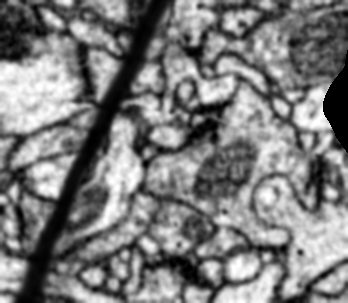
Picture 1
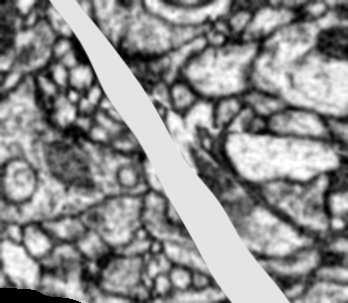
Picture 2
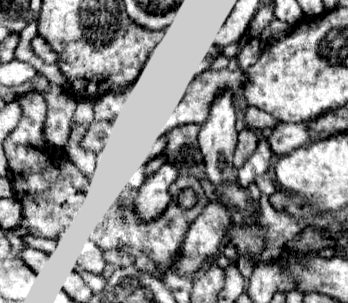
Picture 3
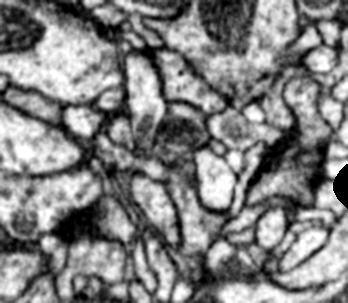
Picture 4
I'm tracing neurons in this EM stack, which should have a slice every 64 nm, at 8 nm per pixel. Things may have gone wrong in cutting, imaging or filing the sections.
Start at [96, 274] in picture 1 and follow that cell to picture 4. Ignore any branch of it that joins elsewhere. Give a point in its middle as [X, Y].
[93, 256]

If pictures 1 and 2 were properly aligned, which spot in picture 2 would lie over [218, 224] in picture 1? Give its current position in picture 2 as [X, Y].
[69, 210]

